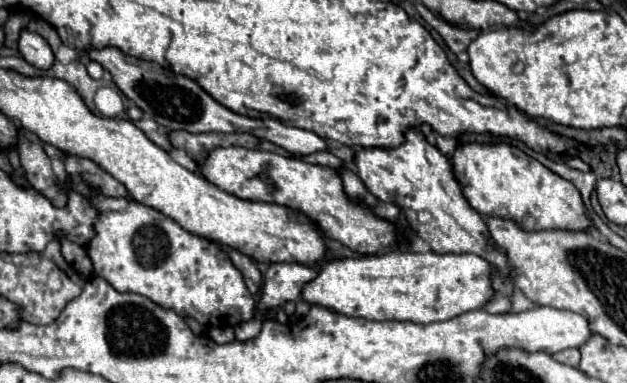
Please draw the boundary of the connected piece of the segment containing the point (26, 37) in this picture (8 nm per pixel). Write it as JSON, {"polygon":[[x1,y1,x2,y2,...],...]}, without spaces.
{"polygon":[[24,30,20,34,18,48,20,48,20,54,24,56,24,60,40,70,46,70,46,68,50,68,50,64,54,64,54,54,50,50,50,44,40,34]]}

